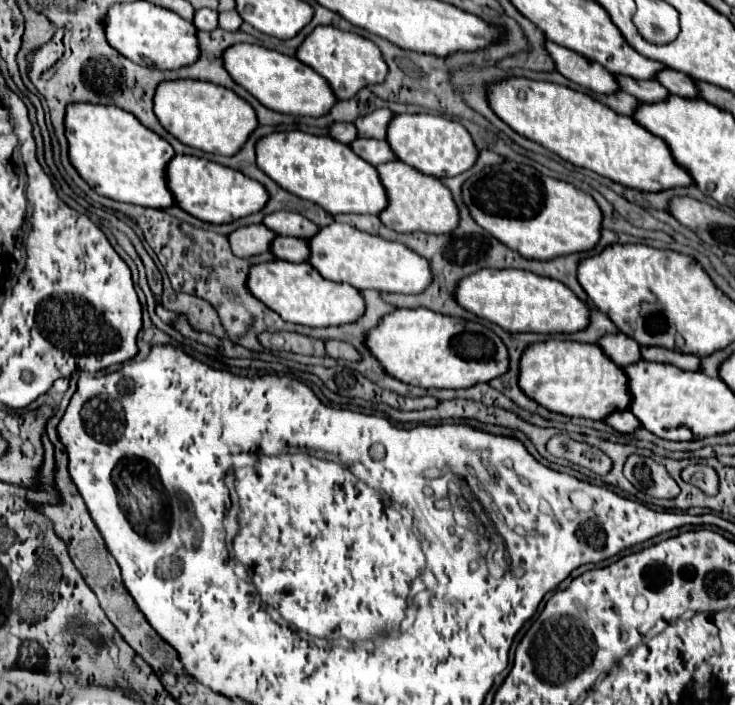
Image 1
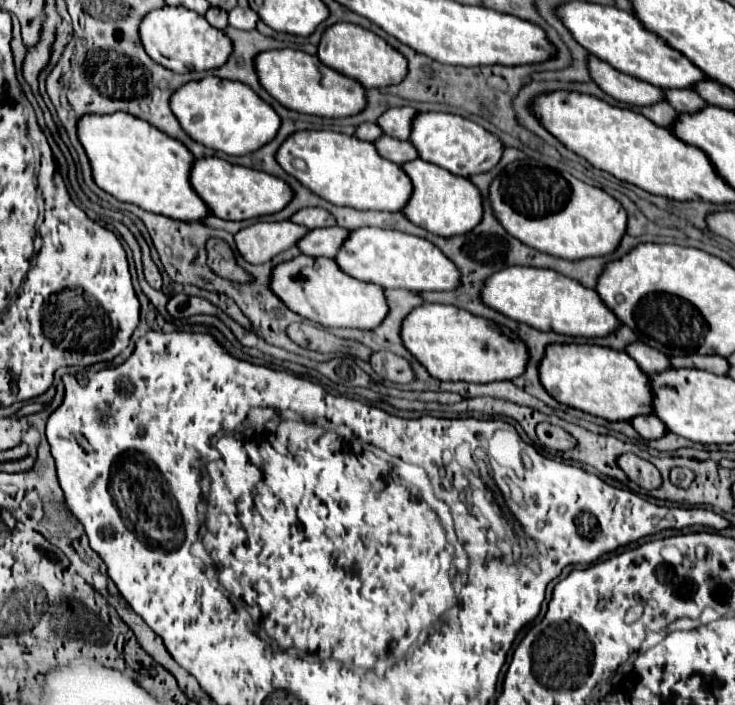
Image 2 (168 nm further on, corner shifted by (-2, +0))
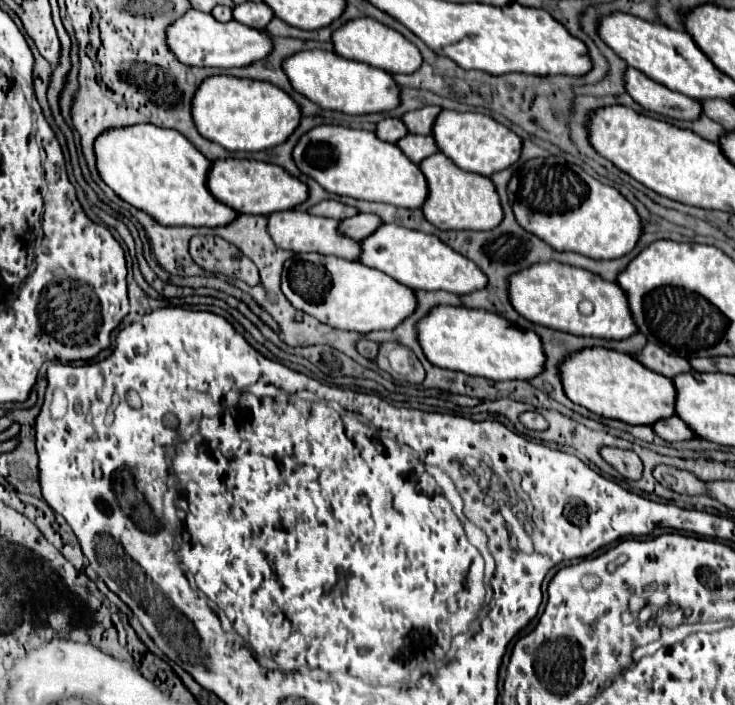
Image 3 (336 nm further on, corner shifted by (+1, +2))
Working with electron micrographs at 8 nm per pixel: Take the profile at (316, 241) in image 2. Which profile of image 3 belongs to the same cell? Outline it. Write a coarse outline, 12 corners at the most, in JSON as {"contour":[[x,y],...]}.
{"contour":[[373,214],[341,220],[339,232],[353,240],[367,238],[381,226]]}

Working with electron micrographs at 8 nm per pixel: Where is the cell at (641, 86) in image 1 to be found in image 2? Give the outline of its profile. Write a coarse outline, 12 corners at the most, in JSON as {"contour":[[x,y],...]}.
{"contour":[[664,90],[678,112],[694,114],[708,106],[696,90]]}

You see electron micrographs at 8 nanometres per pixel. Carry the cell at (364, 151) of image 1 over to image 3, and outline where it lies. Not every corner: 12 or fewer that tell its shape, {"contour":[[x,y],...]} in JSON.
{"contour":[[407,134],[399,150],[415,164],[437,152],[433,136]]}

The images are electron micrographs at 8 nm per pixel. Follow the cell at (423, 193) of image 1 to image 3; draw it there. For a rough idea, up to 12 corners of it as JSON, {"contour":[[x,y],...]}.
{"contour":[[443,154],[421,160],[423,214],[439,230],[491,230],[495,186]]}

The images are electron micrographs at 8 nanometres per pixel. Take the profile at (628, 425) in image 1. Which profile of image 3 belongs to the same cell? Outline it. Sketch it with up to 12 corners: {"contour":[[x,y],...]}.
{"contour":[[677,418],[657,420],[651,430],[665,442],[689,440],[693,432]]}

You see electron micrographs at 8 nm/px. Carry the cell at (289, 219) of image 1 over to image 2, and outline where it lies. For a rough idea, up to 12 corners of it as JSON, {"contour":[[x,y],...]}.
{"contour":[[318,206],[302,208],[292,222],[310,230],[334,226],[336,218]]}

